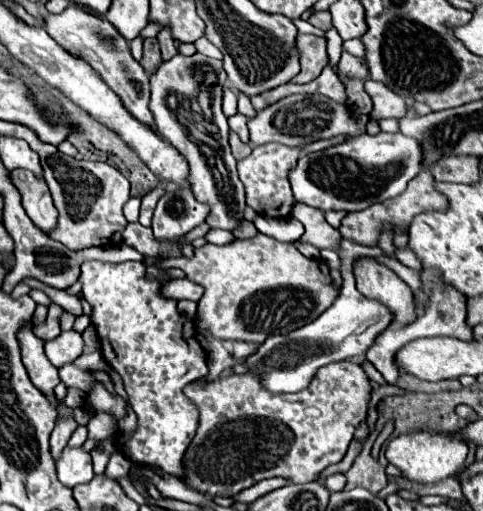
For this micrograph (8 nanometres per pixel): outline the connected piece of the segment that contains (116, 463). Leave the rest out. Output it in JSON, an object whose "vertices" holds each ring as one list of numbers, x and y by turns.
{"vertices":[[112,452,108,468,106,468,106,476,116,480,120,476,128,476,128,470,130,470,130,460,122,452]]}

